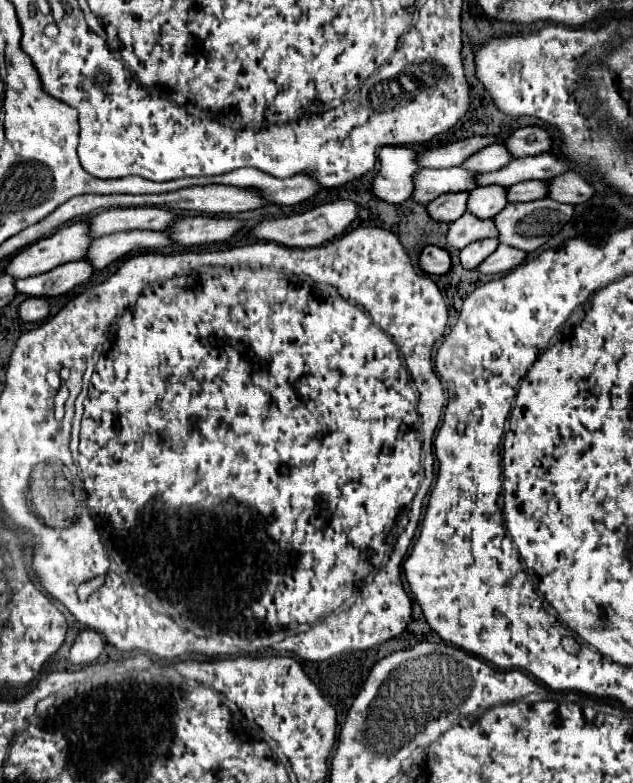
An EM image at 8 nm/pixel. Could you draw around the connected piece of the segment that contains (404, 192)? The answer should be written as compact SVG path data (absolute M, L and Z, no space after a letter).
M381 148L379 150L379 172L373 178L371 192L375 198L389 202L389 204L401 204L411 196L411 176L419 170L415 164L417 152L411 148Z

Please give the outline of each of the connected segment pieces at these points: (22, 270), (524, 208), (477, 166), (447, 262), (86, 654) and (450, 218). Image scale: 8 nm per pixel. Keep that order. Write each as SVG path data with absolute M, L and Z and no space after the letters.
M83 222L71 224L17 252L7 262L3 272L17 280L45 274L59 264L65 264L71 260L83 260L89 244L91 244L91 238L87 236Z
M533 200L533 202L521 202L521 204L507 204L499 214L493 216L495 228L499 232L499 242L519 248L523 252L533 252L541 244L545 244L551 236L555 236L573 216L573 206L559 204L555 200Z
M489 144L487 148L481 148L471 158L467 158L461 168L469 172L491 172L495 168L503 168L503 164L507 162L511 162L511 156L507 156L507 148L503 148L503 144Z
M425 246L419 254L419 268L425 274L445 274L451 268L451 258L443 248Z
M85 630L77 636L75 644L71 646L69 652L69 662L71 664L91 664L103 654L103 640L97 632Z
M457 192L457 194L443 194L435 200L431 200L425 210L431 220L435 222L445 222L451 224L459 216L465 214L465 202L467 202L467 192Z

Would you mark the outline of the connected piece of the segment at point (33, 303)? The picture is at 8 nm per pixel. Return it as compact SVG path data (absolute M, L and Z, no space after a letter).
M27 298L19 304L19 318L23 322L41 322L49 316L49 302L45 298Z

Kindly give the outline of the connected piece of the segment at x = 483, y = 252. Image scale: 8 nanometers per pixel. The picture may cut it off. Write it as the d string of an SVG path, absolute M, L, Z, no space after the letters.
M485 238L485 240L479 240L479 242L473 242L469 244L467 248L461 250L459 258L461 258L461 266L465 270L473 270L477 268L489 254L495 252L495 248L499 246L499 242L495 238Z

